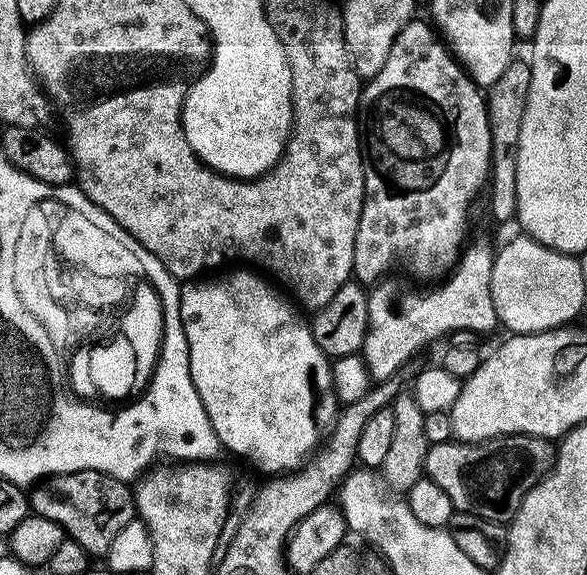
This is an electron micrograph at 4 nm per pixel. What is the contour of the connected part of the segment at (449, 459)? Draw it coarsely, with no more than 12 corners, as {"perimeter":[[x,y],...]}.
{"perimeter":[[536,435],[429,448],[454,512],[508,525],[553,469]]}

